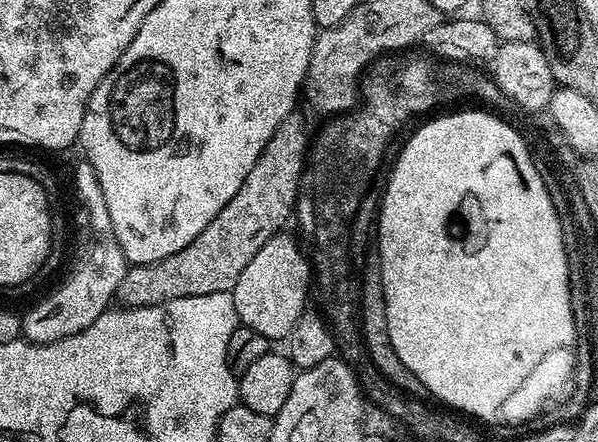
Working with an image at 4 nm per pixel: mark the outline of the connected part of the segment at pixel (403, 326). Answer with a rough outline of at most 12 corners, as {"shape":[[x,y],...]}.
{"shape":[[423,121],[376,215],[388,336],[494,422],[570,338],[517,129]]}

